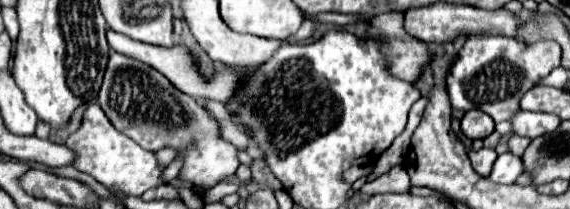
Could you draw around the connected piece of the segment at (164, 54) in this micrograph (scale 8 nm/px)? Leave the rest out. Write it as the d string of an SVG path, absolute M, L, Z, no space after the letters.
M111 30L107 32L107 40L109 40L109 46L111 46L115 52L121 52L121 54L125 54L125 56L137 58L137 60L141 60L141 62L157 68L161 74L165 74L165 78L169 78L169 82L171 82L177 90L189 94L189 96L195 98L195 100L199 100L199 98L211 98L211 100L219 100L219 102L225 104L225 100L229 100L229 92L233 92L233 76L217 76L217 74L215 74L213 80L205 80L205 78L197 72L189 50L183 48L183 46L171 46L171 48L153 46L153 44L145 44L145 42L131 40L131 38L127 38L127 36L123 36L123 34L117 34L117 32L111 32Z

